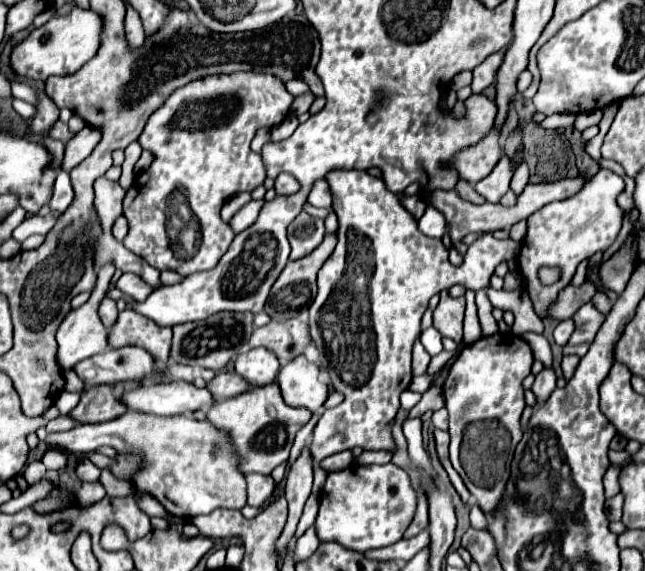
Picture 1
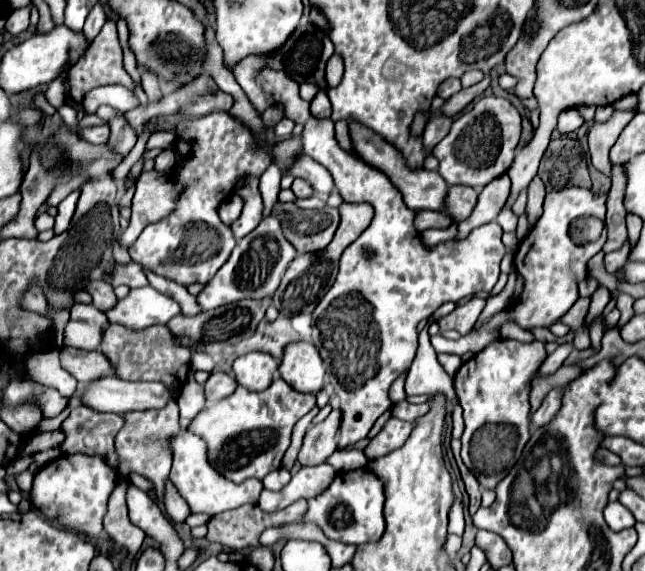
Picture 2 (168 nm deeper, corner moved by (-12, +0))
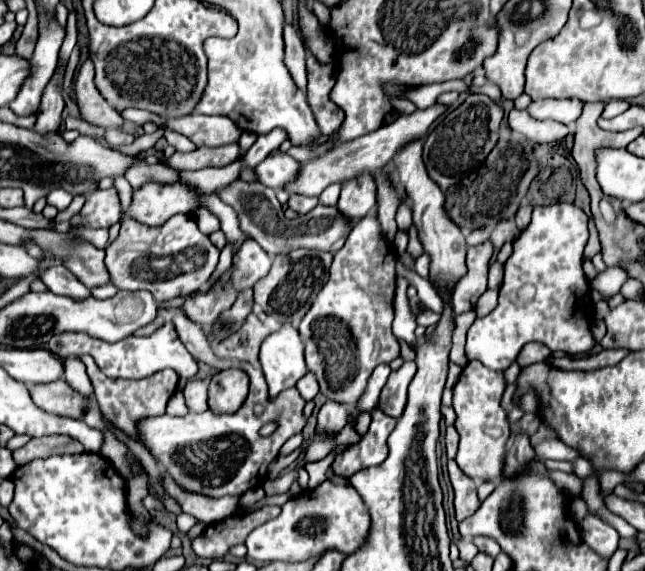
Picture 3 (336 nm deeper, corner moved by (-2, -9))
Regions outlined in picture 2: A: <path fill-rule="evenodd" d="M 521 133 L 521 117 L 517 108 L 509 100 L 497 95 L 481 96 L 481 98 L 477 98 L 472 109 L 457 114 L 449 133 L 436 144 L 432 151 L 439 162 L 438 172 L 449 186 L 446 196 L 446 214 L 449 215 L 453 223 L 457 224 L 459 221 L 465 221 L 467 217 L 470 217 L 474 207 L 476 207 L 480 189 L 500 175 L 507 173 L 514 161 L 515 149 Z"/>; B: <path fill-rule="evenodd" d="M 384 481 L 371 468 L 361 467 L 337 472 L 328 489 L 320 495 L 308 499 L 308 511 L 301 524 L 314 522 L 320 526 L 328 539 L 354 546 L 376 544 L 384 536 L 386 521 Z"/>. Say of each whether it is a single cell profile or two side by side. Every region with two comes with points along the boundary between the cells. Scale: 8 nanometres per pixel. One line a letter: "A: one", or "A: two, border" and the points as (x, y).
A: two, border (449, 186), (464, 184), (479, 189)
B: one

